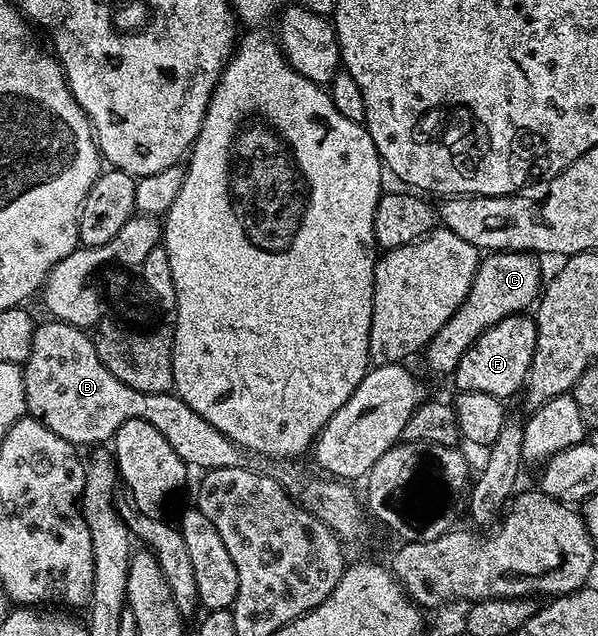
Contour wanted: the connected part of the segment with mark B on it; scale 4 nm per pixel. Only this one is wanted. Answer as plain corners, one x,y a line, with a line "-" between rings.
54,318
44,321
36,327
31,353
22,365
26,415
53,430
57,438
65,438
65,442
76,446
103,446
125,422
140,420
157,426
169,438
169,446
192,469
242,468
248,463
249,456
244,449
221,434
217,426
209,426
181,397
171,392
145,394
133,390
133,386
125,386
121,378
113,378
101,358
97,358
94,339
84,329

